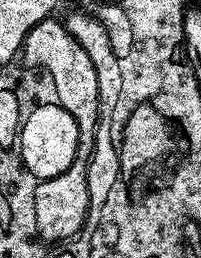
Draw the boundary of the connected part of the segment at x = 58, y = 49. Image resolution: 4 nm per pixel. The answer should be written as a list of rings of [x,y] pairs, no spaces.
[[[55,17],[42,20],[26,36],[22,47],[22,58],[33,62],[36,66],[45,66],[52,77],[52,86],[56,89],[55,101],[78,124],[80,129],[79,149],[84,152],[91,151],[96,145],[96,123],[100,121],[102,103],[100,103],[100,86],[102,79],[98,76],[96,65],[86,56],[86,48],[68,34],[68,27],[63,21],[56,22]]]

